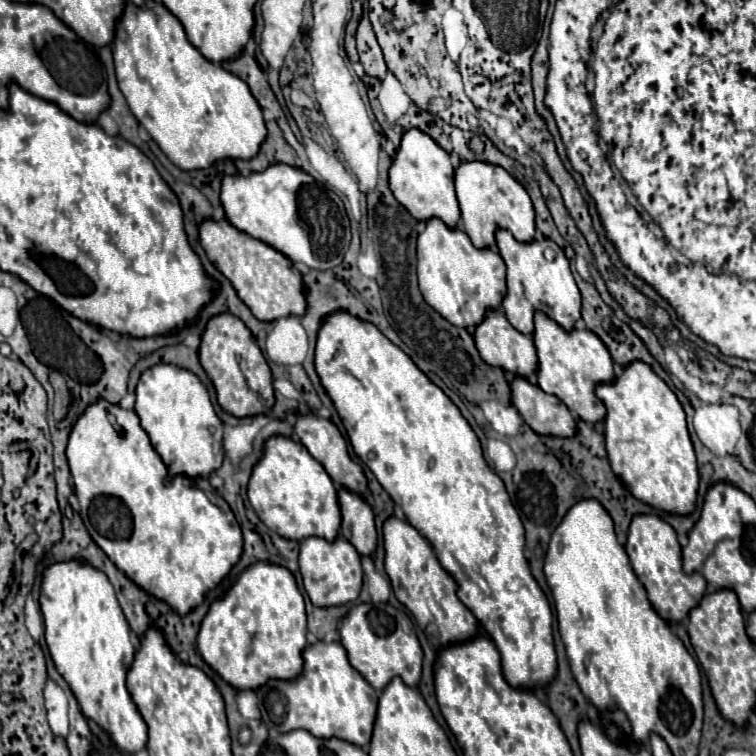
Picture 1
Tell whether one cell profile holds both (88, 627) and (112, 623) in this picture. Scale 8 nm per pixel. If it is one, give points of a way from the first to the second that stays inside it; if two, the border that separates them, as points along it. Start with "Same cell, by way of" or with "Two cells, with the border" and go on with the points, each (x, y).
Same cell, by way of (100, 627)

